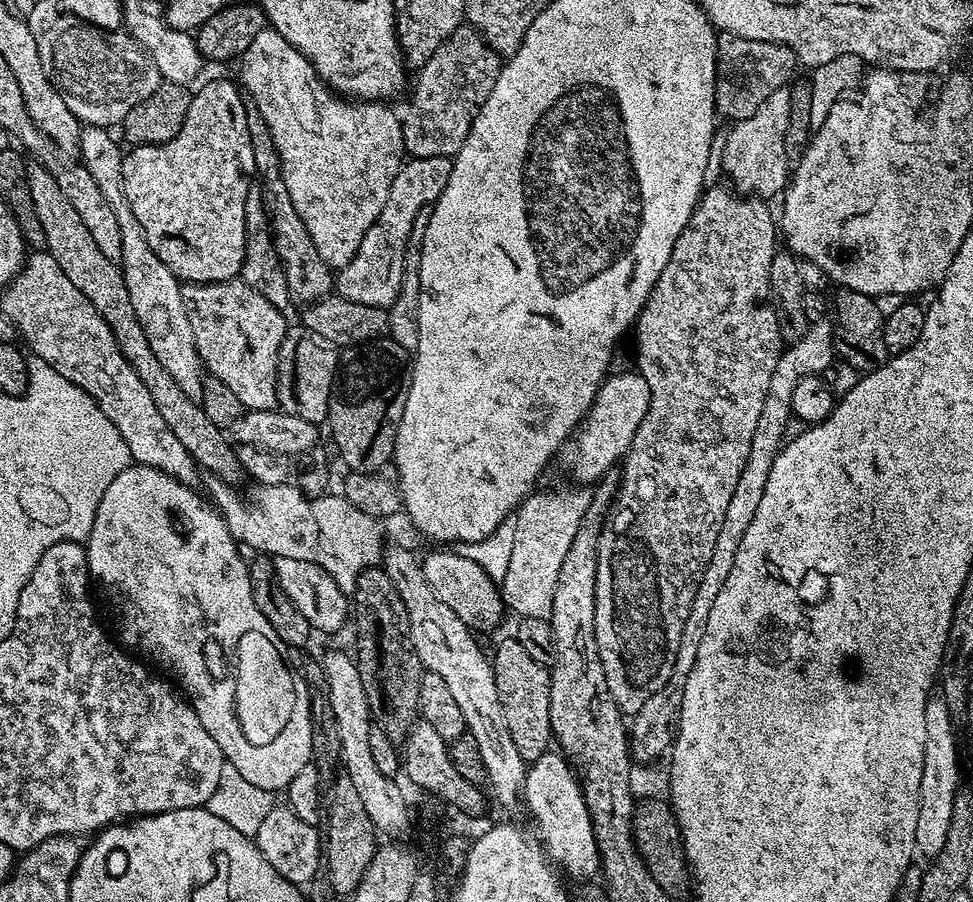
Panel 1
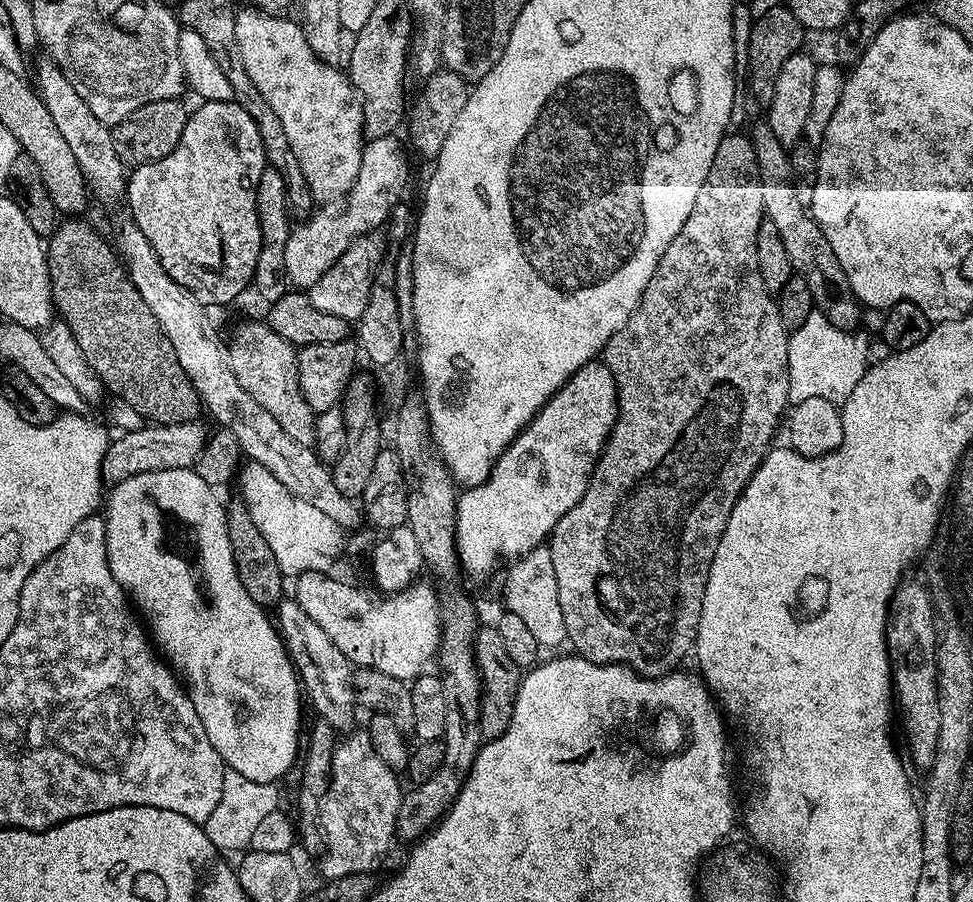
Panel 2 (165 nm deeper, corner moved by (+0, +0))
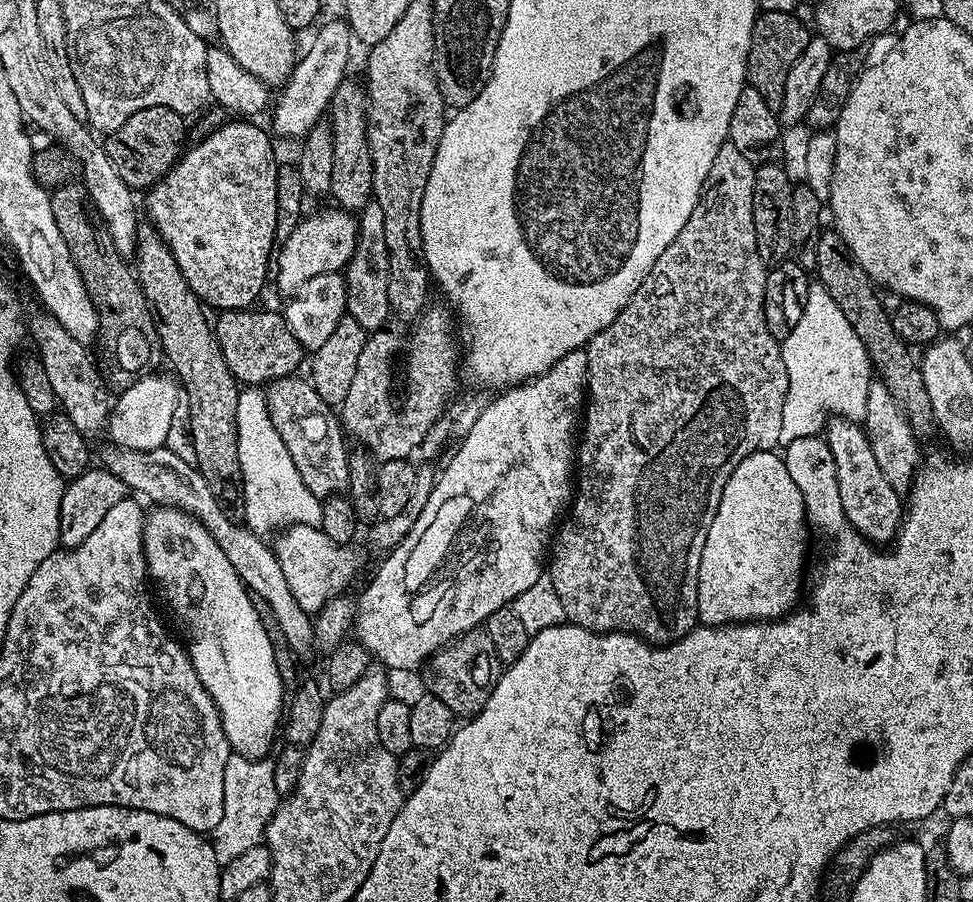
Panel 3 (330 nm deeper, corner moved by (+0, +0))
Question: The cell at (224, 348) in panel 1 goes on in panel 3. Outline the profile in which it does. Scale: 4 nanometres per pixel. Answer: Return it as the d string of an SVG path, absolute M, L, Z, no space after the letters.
M296 374L283 376L267 385L268 417L274 422L274 430L278 430L278 438L286 442L286 450L290 450L290 458L294 458L294 466L298 466L298 474L302 474L302 482L306 482L310 494L332 498L348 486L350 448L344 445L346 433L333 405L322 402L318 390L307 379L298 377Z

